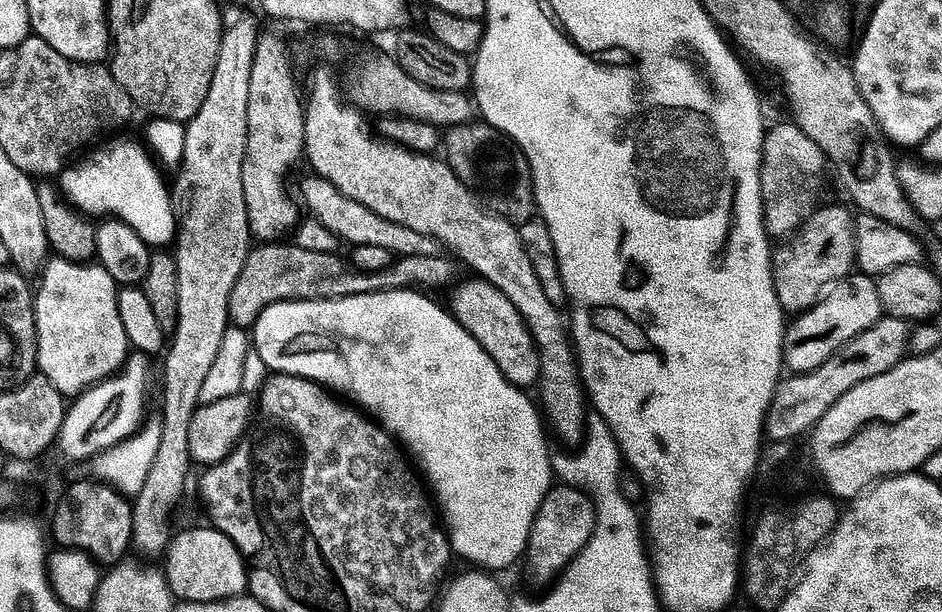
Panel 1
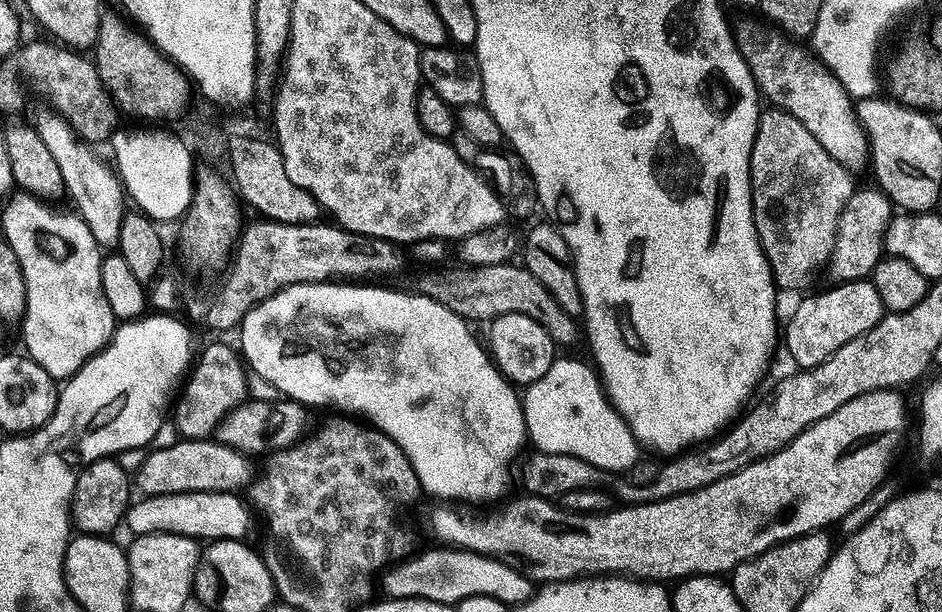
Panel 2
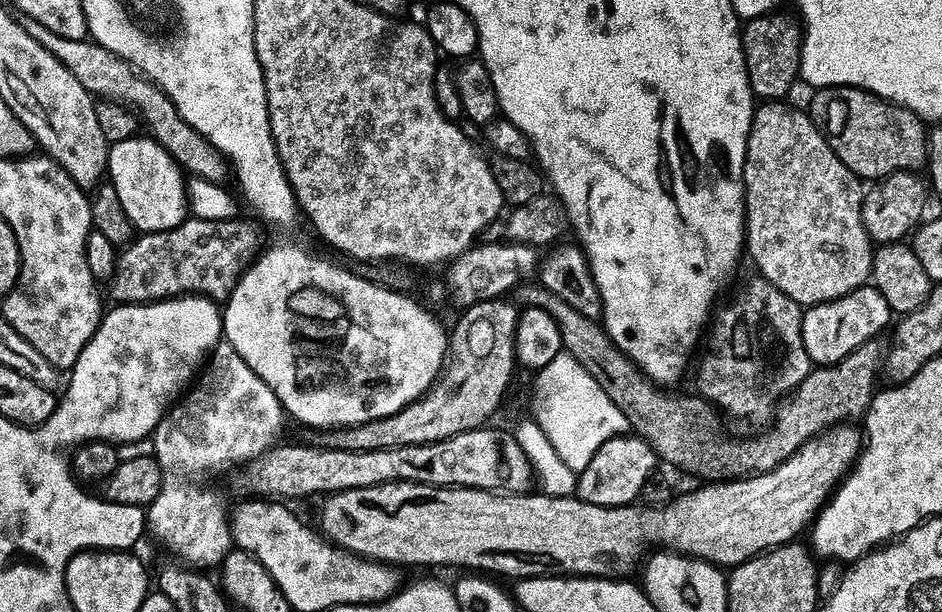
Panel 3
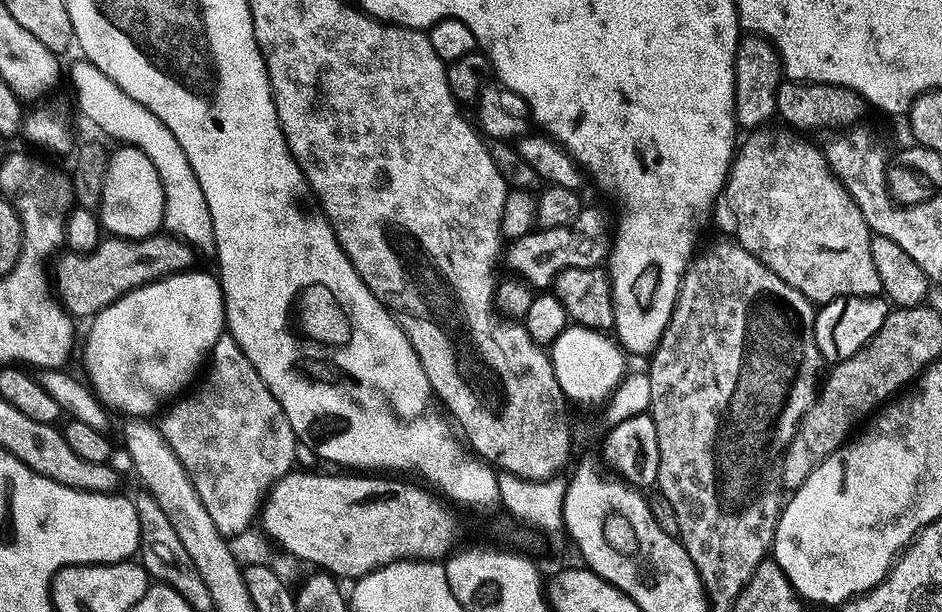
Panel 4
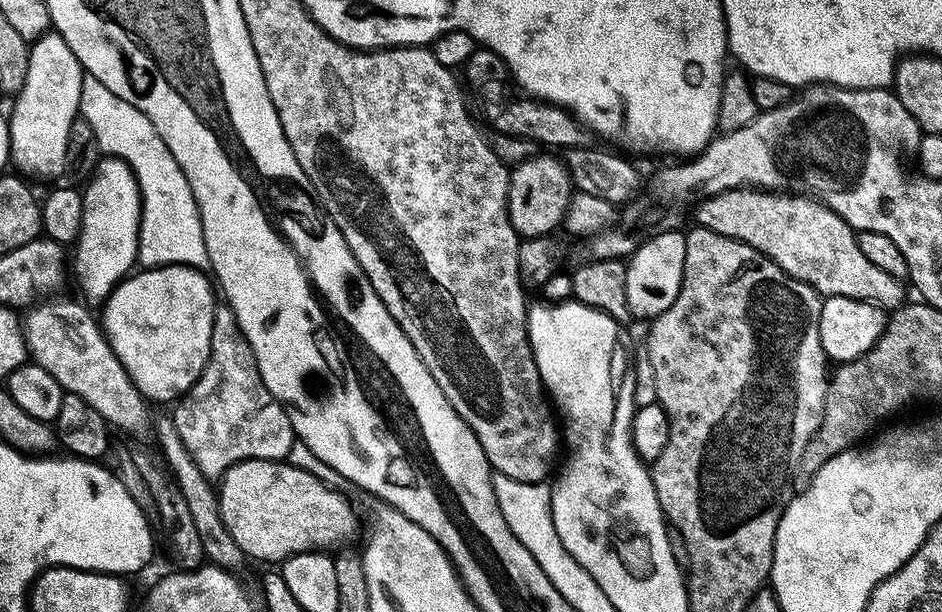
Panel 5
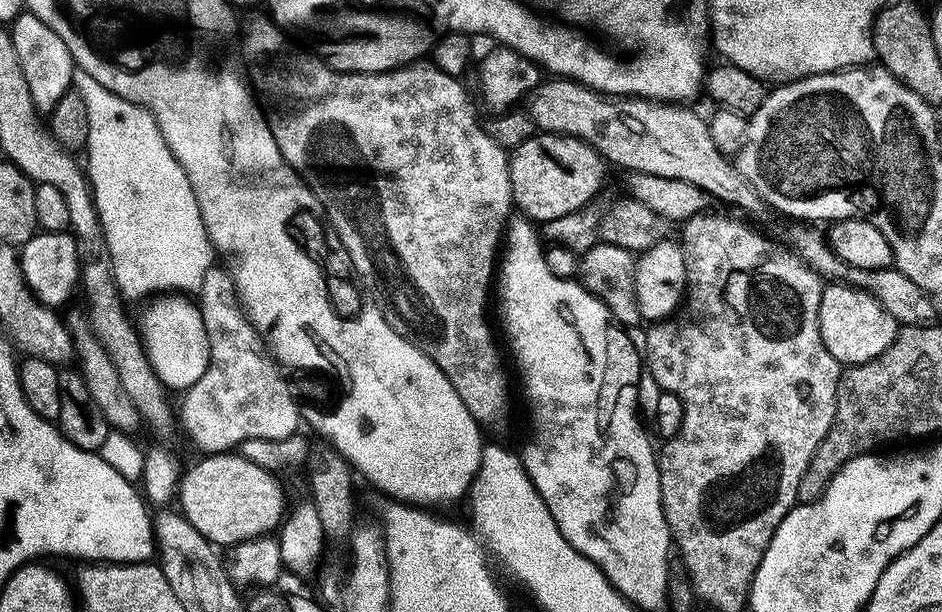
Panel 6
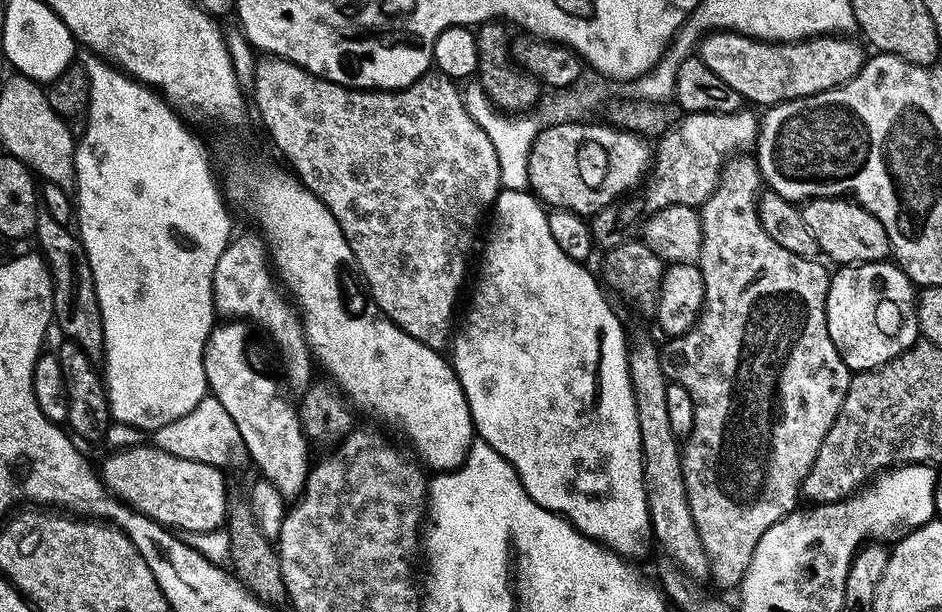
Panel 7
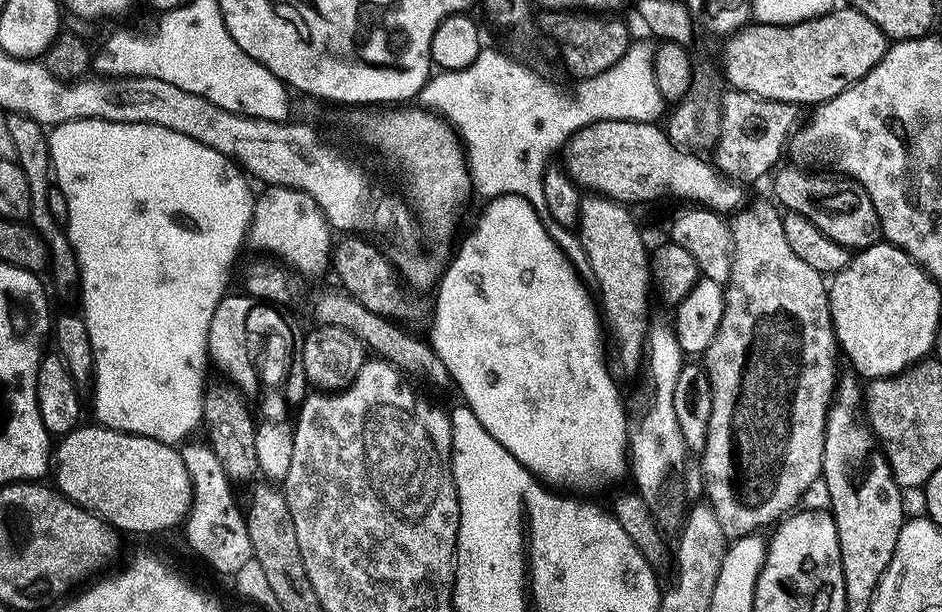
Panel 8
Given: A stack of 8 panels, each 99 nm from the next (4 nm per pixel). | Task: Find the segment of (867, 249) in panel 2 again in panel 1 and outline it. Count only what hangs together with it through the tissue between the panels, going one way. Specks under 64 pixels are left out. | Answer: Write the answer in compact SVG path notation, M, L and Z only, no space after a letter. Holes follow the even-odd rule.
M832 204L829 208L827 206L817 208L815 214L809 218L807 224L799 232L795 233L787 242L781 243L784 244L781 248L777 247L775 249L772 257L772 273L776 283L778 302L784 307L785 313L799 314L810 311L829 289L839 284L841 280L846 280L853 275L854 269L857 267L857 217L855 215L852 216L853 209L851 207L848 208L843 208L840 204Z

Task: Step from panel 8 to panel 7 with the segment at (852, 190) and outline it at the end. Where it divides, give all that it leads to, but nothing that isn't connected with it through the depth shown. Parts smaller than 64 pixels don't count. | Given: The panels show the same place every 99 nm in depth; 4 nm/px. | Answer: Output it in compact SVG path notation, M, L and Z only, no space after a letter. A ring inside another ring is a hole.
M851 198L843 200L810 200L803 205L802 211L806 226L810 226L810 234L814 234L821 253L825 257L828 255L836 263L836 266L883 264L892 256L892 243L886 234L886 226L882 226L882 222L878 222L878 218L874 218L874 214L870 214L855 200Z

